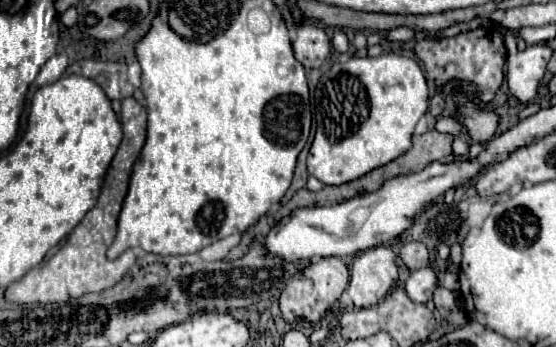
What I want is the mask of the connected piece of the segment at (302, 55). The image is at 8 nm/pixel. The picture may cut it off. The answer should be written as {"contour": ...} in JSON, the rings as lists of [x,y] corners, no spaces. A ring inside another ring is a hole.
{"contour":[[[303,24],[297,30],[297,40],[293,42],[295,58],[305,68],[319,68],[331,50],[327,34],[315,24]]]}

